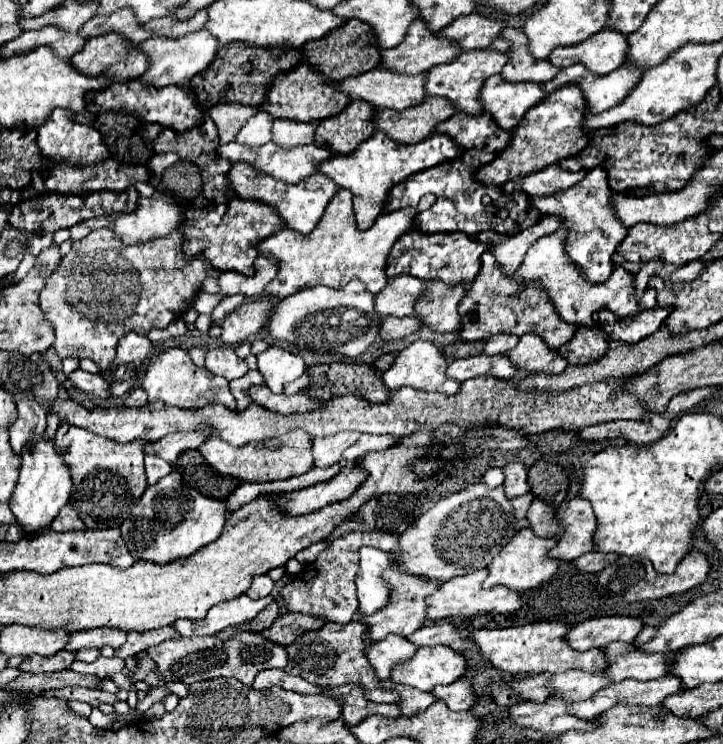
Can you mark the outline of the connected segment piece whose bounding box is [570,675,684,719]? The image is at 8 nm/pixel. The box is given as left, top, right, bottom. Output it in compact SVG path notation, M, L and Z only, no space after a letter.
M664 675L660 679L652 681L638 681L638 679L624 679L622 683L612 683L592 695L586 701L574 703L570 707L572 715L578 715L582 719L596 719L604 711L608 711L614 705L662 705L662 701L668 695L680 693L684 687L674 679L674 675Z

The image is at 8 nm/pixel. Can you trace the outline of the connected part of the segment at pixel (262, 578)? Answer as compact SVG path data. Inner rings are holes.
M258 575L258 577L252 579L252 585L246 591L246 595L252 597L252 599L260 599L260 597L270 595L272 593L272 587L274 587L274 583L272 583L272 579L268 575Z

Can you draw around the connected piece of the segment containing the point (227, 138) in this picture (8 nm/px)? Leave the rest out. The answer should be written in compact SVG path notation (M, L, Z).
M218 103L218 107L212 107L208 111L208 115L218 127L220 143L230 143L246 125L246 121L256 115L256 111L256 107L242 107L240 103Z

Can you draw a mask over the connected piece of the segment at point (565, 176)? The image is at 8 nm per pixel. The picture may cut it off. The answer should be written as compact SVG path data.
M550 165L542 171L536 171L534 175L524 175L524 177L518 177L518 179L512 179L508 181L502 189L506 193L512 193L512 191L524 191L526 195L534 197L534 195L550 195L550 193L556 193L556 191L564 191L568 187L574 187L588 171L566 171L558 165Z

